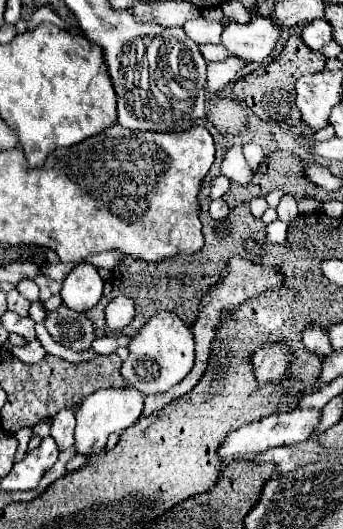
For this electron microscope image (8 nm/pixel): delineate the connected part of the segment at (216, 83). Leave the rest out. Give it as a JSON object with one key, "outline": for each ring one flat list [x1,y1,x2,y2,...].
{"outline":[[230,55,226,61,222,63,208,63,208,77,206,77,206,87,210,91,218,91,218,89,224,89,226,83,234,81,236,73,246,65,246,59,240,59,240,57,234,57]]}

